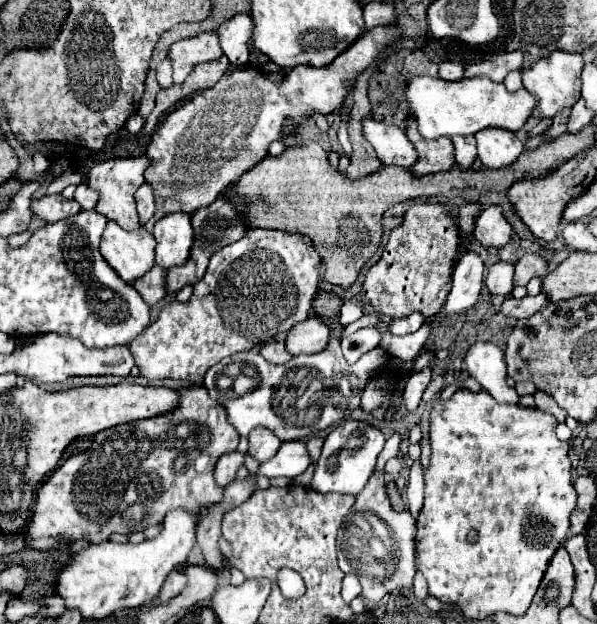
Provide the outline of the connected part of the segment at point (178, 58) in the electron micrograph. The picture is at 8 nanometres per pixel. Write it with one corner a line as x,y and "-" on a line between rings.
204,32
202,36
194,36
194,38
174,42
172,48
170,48
170,62
172,62
172,70
174,70
174,82
182,84
182,80
186,80
188,72
196,64
216,60
222,54
224,52
220,48
216,32

